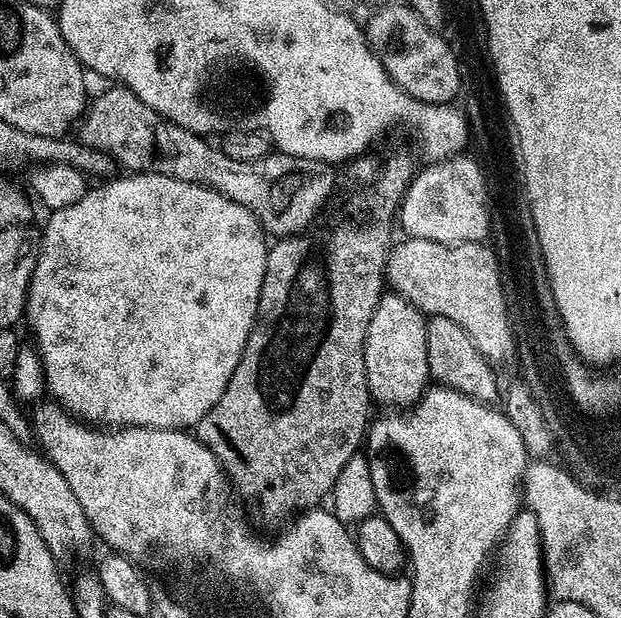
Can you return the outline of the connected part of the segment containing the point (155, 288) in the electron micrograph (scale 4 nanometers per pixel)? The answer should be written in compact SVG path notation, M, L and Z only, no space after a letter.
M130 173L129 175L122 176L126 177L115 176L113 179L106 179L101 183L95 184L98 185L95 189L94 186L87 188L84 199L80 199L80 203L72 203L71 209L57 210L56 215L51 216L54 218L51 219L50 226L46 230L44 228L41 230L42 248L38 250L38 262L36 263L34 274L28 287L24 321L25 324L30 324L30 329L34 332L35 342L33 341L33 344L37 348L38 357L42 360L42 366L44 367L46 393L57 404L61 405L71 417L76 417L79 421L89 423L95 427L147 425L148 427L156 427L157 429L185 430L187 427L197 426L198 421L204 419L204 415L208 415L208 411L212 411L212 407L216 407L220 395L224 395L224 387L228 387L228 379L232 379L232 371L236 371L236 367L240 363L242 352L248 343L248 335L253 331L254 321L258 318L258 300L260 299L260 287L264 283L268 237L263 230L262 224L252 215L252 211L248 211L240 203L236 203L232 199L220 195L216 190L209 189L207 185L188 183L187 181L181 181L175 177L160 175L159 173Z

